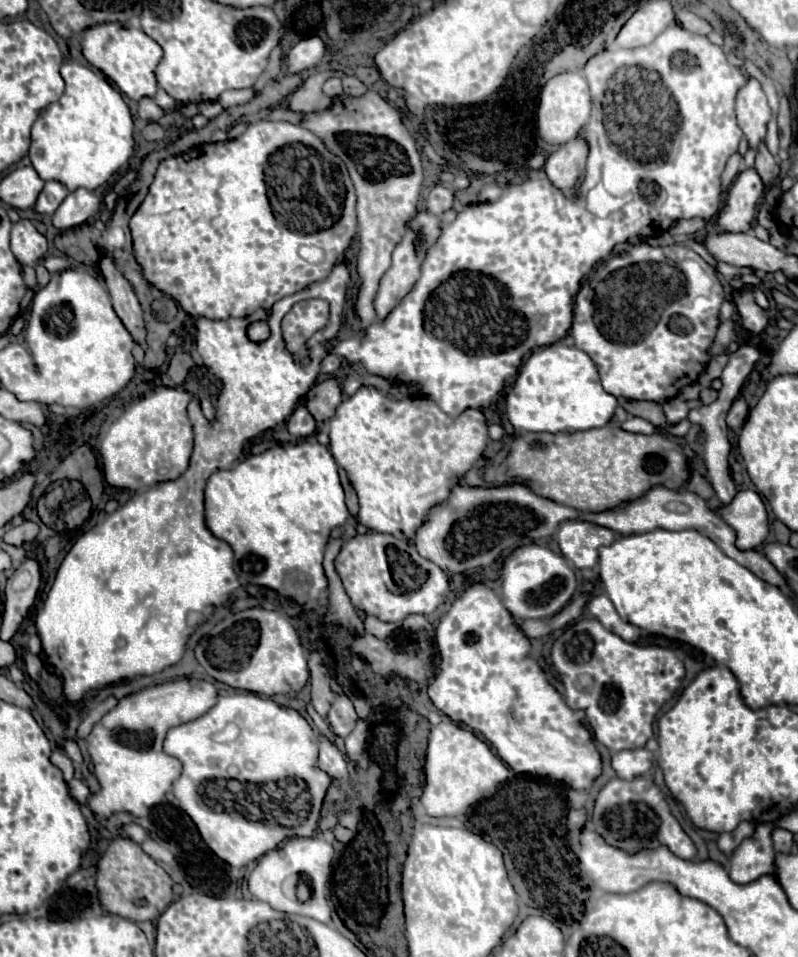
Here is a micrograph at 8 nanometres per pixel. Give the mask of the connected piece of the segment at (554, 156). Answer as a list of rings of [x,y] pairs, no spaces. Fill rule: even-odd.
[[[584,138],[570,140],[554,150],[544,164],[544,172],[548,180],[564,194],[572,196],[576,180],[586,164],[586,142]]]

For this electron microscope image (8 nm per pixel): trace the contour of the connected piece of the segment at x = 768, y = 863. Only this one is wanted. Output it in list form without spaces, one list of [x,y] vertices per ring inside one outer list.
[[[758,824],[752,838],[746,838],[730,858],[730,878],[736,884],[748,884],[760,876],[774,874],[776,852],[772,848],[772,824]]]

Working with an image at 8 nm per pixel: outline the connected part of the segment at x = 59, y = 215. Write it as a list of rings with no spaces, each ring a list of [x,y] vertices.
[[[80,188],[78,192],[70,192],[64,202],[58,206],[58,210],[52,216],[52,224],[58,230],[68,230],[74,226],[84,224],[88,218],[92,218],[100,208],[100,200],[90,192]]]

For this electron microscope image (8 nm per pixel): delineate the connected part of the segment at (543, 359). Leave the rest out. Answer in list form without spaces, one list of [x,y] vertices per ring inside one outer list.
[[[572,337],[538,348],[522,366],[514,386],[506,394],[506,414],[514,430],[526,432],[576,432],[600,428],[610,422],[618,400],[610,396],[598,376],[592,358],[571,345]]]

